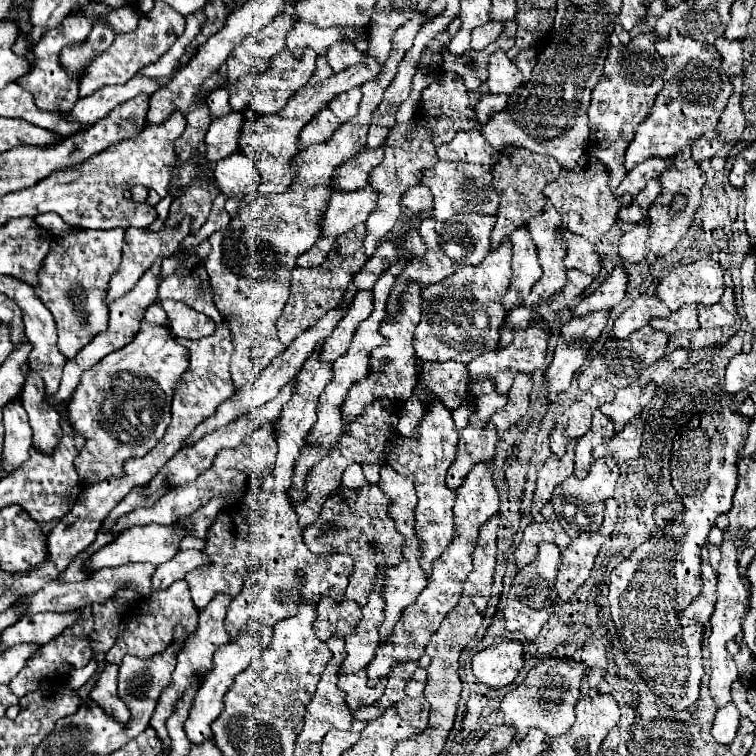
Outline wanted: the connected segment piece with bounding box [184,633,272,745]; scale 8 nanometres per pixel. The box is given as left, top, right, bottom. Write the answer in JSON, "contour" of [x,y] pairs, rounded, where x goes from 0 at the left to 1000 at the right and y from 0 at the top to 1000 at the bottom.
{"contour":[[[320,837],[320,845],[304,848],[304,851],[294,853],[294,858],[288,858],[288,864],[283,866],[283,882],[280,882],[278,893],[272,896],[272,901],[270,901],[270,903],[265,906],[265,911],[259,914],[257,933],[254,933],[251,946],[249,946],[246,956],[243,956],[243,967],[246,967],[249,978],[251,978],[251,983],[265,985],[265,983],[270,983],[270,980],[275,980],[275,978],[280,975],[278,959],[280,959],[280,954],[294,943],[294,938],[296,938],[296,927],[294,927],[294,925],[296,925],[299,914],[304,911],[304,906],[310,903],[310,896],[312,896],[320,885],[325,885],[325,880],[331,880],[331,874],[333,874],[336,869],[344,869],[347,861],[354,856],[357,848],[360,848],[360,837],[347,837],[347,845],[344,845],[344,848],[341,848],[341,843],[331,843],[328,837]]]}

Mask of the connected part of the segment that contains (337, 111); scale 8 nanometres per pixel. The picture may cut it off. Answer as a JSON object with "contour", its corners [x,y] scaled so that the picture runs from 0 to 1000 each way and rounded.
{"contour":[[[463,118],[463,120],[447,126],[442,134],[437,134],[434,142],[444,152],[447,163],[455,163],[455,160],[460,160],[463,155],[468,155],[474,149],[476,131],[479,131],[476,118]]]}

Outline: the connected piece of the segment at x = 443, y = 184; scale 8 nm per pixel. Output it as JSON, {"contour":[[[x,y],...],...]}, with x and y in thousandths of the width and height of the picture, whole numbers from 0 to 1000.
{"contour":[[[579,213],[574,224],[563,224],[558,231],[558,245],[563,245],[574,258],[574,284],[577,292],[593,292],[603,282],[632,282],[632,284],[656,284],[661,261],[651,245],[651,229],[643,221],[627,218],[627,234],[619,237],[616,226],[606,216]]]}

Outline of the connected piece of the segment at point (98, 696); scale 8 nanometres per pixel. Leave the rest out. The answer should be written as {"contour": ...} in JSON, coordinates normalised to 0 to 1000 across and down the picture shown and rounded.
{"contour":[[[140,880],[138,888],[130,893],[127,909],[119,917],[119,925],[146,948],[151,948],[156,956],[169,959],[172,940],[164,933],[164,927],[156,922],[156,882]]]}

